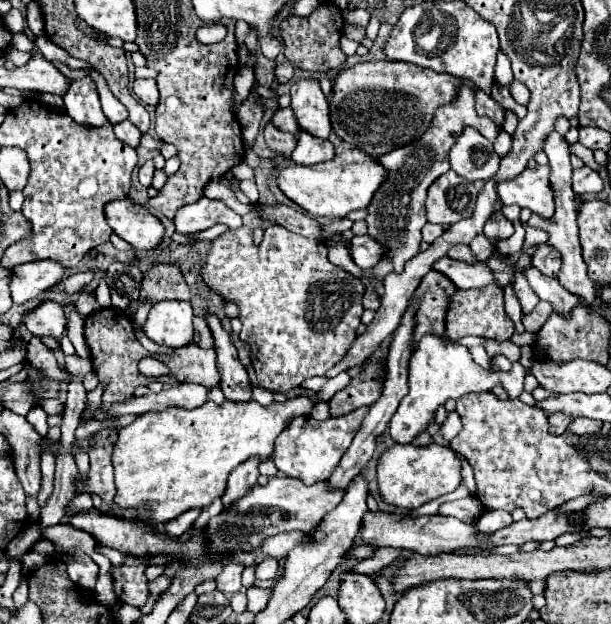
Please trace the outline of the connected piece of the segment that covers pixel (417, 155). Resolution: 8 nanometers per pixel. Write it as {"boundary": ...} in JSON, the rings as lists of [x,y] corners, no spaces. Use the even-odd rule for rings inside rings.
{"boundary":[[[463,88],[459,92],[457,100],[449,106],[443,106],[441,110],[435,112],[431,130],[421,136],[421,140],[403,146],[395,152],[389,152],[385,156],[379,156],[379,162],[389,168],[389,178],[385,180],[381,192],[375,194],[373,202],[369,204],[369,216],[367,216],[367,226],[369,226],[369,236],[383,240],[389,246],[389,258],[381,262],[381,266],[373,268],[373,276],[383,280],[385,274],[389,272],[401,272],[403,264],[413,258],[419,252],[421,244],[421,228],[427,222],[425,220],[425,196],[427,188],[435,178],[445,174],[449,170],[449,150],[455,142],[455,134],[461,132],[465,126],[473,126],[479,130],[487,140],[495,140],[499,134],[497,124],[491,118],[479,118],[475,112],[475,98],[469,88]]]}

